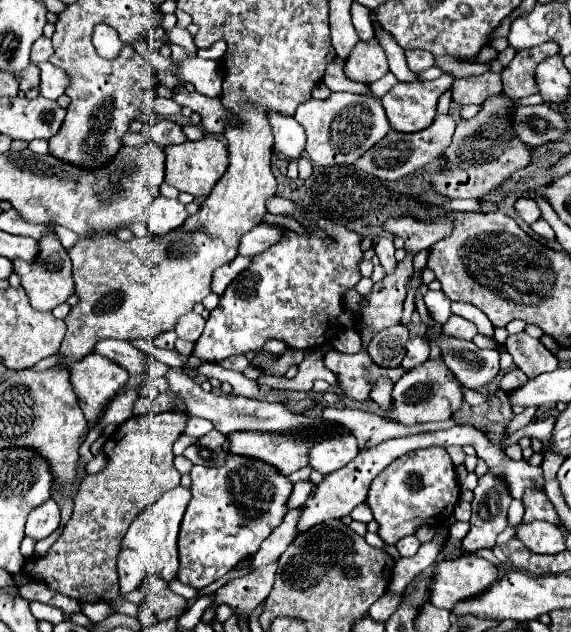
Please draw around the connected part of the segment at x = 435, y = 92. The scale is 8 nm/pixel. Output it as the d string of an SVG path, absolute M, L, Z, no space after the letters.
M443 73L435 81L397 83L381 97L391 127L401 133L413 133L431 125L439 97L453 85L453 81L455 77L451 73Z

